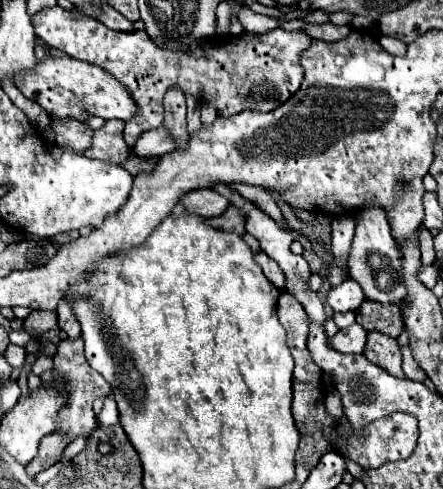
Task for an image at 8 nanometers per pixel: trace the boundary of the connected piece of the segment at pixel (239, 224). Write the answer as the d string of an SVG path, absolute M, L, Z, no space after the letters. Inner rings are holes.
M229 207L225 215L221 217L215 217L215 219L207 219L209 225L217 227L217 229L223 229L223 231L235 231L239 235L245 233L245 221L243 221L243 211L239 207Z

